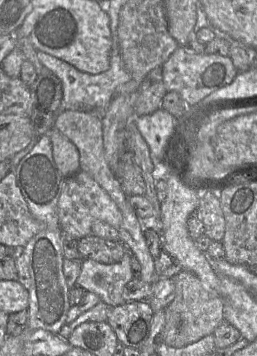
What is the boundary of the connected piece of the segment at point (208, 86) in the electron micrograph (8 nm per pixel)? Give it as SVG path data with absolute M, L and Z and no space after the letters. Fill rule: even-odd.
M179 46L161 68L166 91L177 92L188 106L198 104L211 93L229 85L239 73L230 56L197 54L187 51L184 46Z

